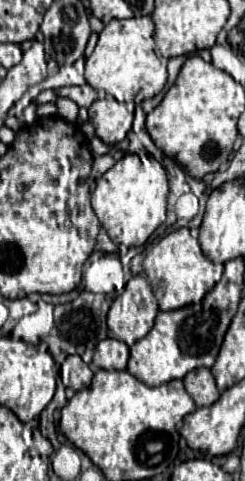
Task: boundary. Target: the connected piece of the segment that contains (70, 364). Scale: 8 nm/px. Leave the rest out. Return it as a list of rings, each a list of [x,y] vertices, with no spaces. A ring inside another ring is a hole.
[[[74,354],[64,360],[64,364],[60,368],[60,376],[62,376],[62,382],[66,388],[82,390],[91,383],[92,370],[88,364],[82,362],[81,356]]]

